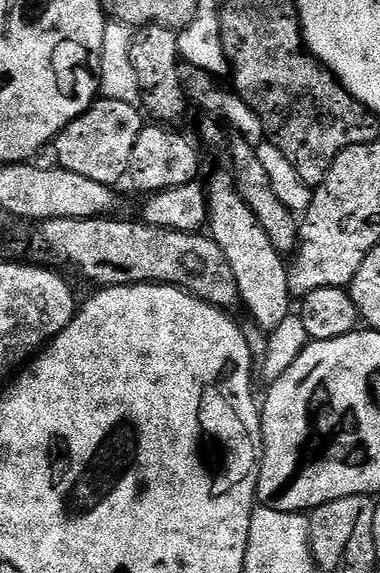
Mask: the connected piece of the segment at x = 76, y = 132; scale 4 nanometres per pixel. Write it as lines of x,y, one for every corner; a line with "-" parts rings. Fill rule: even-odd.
101,98
88,106
75,120
71,120
67,128
58,132
51,150
57,153
61,161
58,162
60,169
87,176
87,180
96,180
104,186
116,187
117,182
126,181
131,152
135,152
135,140
139,140
139,132
146,124
137,106
123,104
123,100

